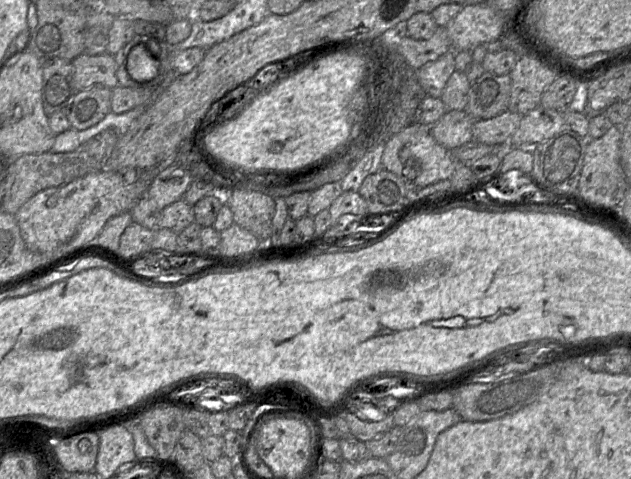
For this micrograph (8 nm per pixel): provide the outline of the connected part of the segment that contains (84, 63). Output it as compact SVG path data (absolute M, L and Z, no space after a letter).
M81 54L72 61L74 67L74 87L76 92L94 85L104 85L114 89L118 86L118 65L114 55Z

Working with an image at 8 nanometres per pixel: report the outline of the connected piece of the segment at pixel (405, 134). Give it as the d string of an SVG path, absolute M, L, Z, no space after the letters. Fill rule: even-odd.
M414 122L399 133L390 137L384 143L382 166L405 182L416 187L426 187L430 184L451 177L458 166L451 150L440 145L430 131L431 126Z

